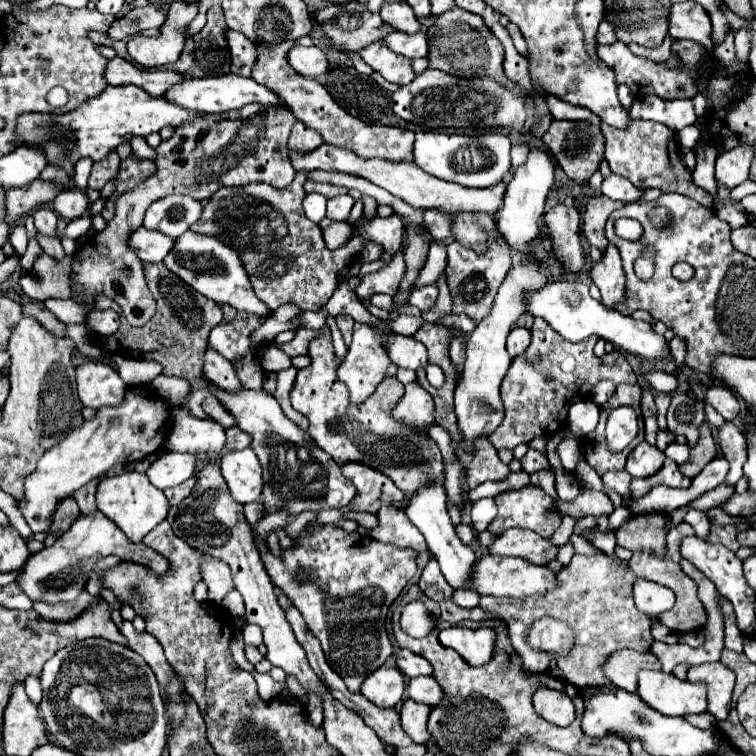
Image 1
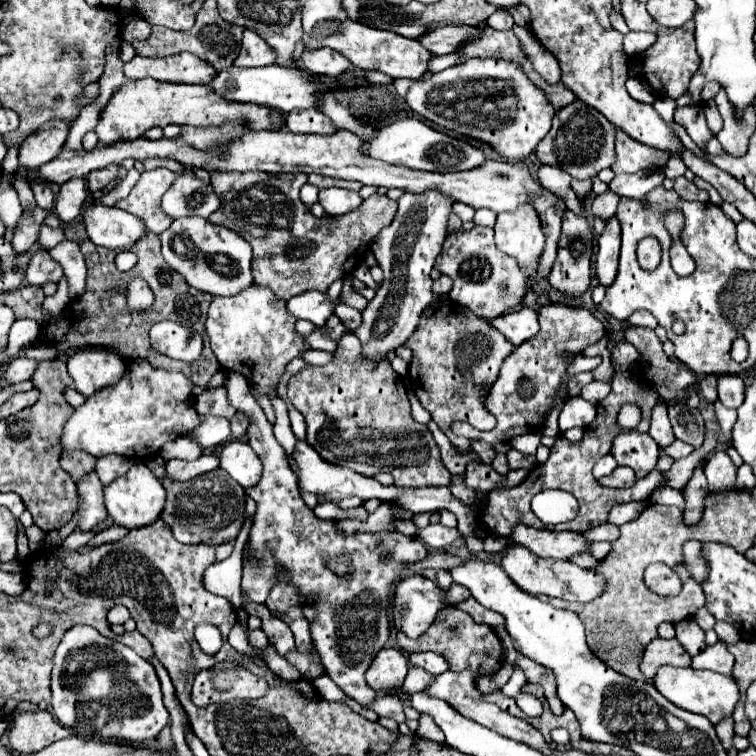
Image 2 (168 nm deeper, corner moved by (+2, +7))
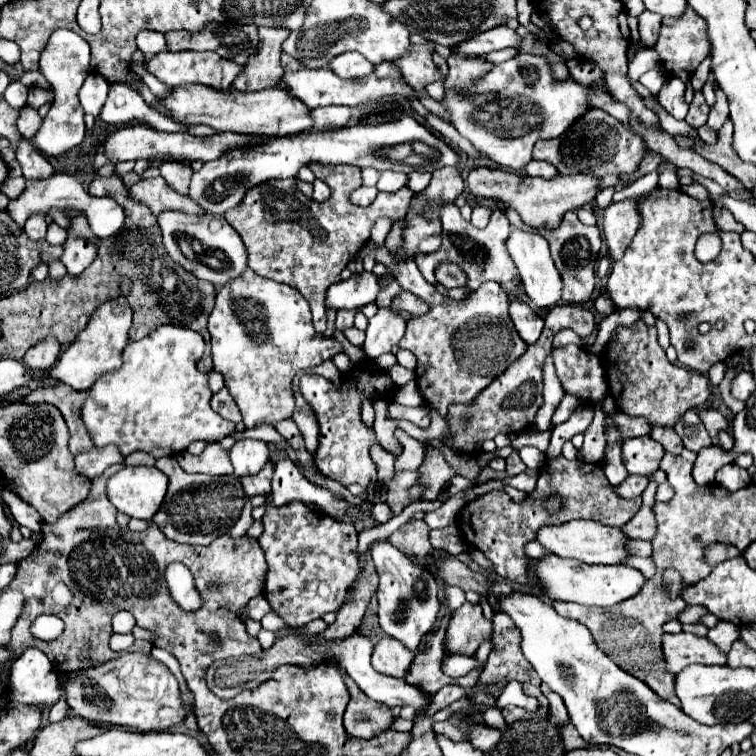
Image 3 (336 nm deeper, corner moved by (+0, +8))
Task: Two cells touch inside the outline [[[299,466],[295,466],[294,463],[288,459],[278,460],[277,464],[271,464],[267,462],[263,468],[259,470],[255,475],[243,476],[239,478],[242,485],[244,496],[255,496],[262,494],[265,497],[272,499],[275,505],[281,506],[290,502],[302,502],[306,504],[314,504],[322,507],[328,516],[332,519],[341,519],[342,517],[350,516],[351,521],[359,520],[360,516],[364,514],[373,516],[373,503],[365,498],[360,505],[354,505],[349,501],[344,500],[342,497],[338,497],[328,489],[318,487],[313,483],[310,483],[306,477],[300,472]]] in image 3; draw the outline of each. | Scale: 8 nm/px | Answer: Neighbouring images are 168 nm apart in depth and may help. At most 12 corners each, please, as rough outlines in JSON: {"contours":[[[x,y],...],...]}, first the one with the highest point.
{"contours":[[[288,459],[274,464],[269,498],[275,505],[302,502],[332,519],[373,516],[360,505],[310,483]],[[274,464],[239,478],[244,496],[270,496]]]}

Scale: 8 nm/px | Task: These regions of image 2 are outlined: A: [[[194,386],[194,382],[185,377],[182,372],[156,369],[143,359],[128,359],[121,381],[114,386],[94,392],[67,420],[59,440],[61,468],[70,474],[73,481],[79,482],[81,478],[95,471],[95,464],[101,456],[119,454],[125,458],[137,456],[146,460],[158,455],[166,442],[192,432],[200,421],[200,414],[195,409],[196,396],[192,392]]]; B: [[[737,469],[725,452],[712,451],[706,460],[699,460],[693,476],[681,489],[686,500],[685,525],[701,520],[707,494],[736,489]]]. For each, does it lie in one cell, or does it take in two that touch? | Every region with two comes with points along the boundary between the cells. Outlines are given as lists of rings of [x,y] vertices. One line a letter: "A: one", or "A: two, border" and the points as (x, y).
A: two, border (61, 455), (72, 450), (81, 450), (96, 459)
B: two, border (705, 460), (705, 477), (710, 491)

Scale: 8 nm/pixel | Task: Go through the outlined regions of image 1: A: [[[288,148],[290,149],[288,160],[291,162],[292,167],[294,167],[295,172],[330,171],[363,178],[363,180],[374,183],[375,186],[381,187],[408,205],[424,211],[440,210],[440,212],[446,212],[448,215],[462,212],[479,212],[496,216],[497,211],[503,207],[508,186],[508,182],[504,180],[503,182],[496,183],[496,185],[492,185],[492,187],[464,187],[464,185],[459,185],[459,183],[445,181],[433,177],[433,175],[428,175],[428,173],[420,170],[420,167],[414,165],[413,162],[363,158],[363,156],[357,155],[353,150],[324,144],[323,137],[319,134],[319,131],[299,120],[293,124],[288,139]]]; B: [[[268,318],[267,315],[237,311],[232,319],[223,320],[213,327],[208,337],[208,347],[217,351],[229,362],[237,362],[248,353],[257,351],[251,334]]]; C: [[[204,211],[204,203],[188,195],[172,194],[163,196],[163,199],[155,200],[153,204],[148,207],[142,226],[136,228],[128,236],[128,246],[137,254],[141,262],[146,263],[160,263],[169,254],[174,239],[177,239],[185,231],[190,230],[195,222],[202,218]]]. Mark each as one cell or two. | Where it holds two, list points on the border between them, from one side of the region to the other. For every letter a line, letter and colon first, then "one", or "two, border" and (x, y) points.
A: two, border (323, 144), (307, 151), (300, 151), (297, 148), (290, 150)
B: one
C: two, border (142, 226), (159, 230), (173, 240)

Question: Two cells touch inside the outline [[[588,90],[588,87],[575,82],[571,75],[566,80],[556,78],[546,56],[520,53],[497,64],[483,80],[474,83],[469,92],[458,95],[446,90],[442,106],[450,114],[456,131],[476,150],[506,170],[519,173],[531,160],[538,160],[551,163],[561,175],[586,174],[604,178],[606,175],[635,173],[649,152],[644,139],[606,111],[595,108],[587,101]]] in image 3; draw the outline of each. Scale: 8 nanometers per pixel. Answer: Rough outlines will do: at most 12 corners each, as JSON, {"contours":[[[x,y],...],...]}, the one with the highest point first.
{"contours":[[[520,53],[469,92],[456,131],[519,173],[537,141],[594,108],[588,87]],[[606,111],[584,112],[532,160],[561,175],[635,173],[648,152]]]}

